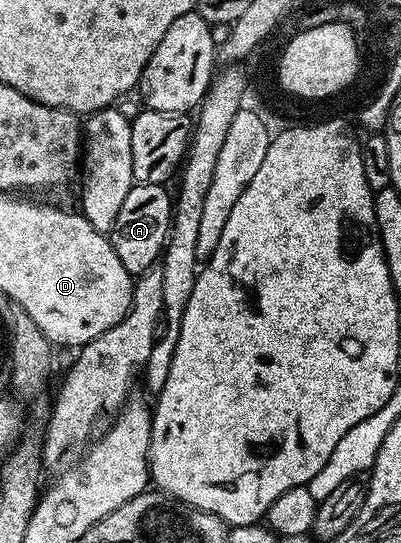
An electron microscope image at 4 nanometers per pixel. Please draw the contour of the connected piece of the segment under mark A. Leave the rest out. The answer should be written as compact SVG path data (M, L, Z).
M134 183L133 188L127 190L127 198L123 198L123 206L119 206L119 218L115 218L115 226L107 235L130 276L136 278L160 261L173 223L174 201L164 184Z

